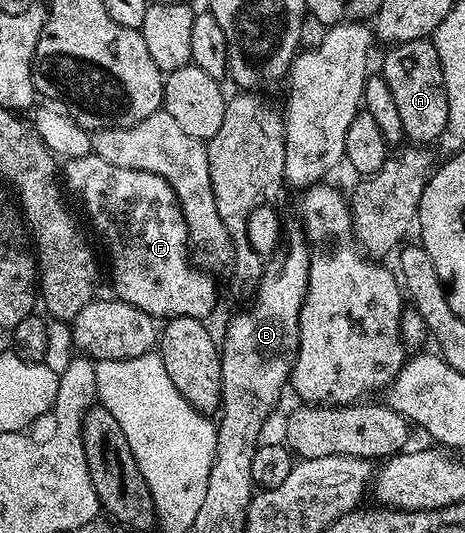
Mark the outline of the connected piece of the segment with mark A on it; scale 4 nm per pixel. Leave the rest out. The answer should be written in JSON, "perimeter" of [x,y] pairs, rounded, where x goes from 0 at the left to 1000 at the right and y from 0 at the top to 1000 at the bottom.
{"perimeter":[[[935,75],[875,77],[841,86],[828,99],[822,143],[839,156],[871,259],[886,268],[916,268],[908,265],[938,265],[948,255],[946,265],[963,250],[963,173]]]}

